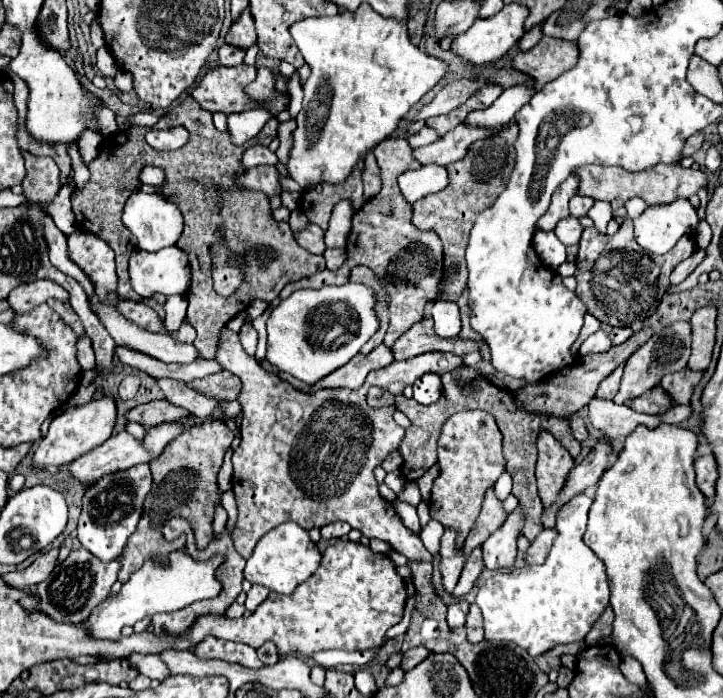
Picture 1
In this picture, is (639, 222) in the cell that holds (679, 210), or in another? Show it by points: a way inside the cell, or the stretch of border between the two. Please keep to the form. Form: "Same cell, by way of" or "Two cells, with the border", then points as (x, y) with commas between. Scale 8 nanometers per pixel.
Same cell, by way of (659, 218)

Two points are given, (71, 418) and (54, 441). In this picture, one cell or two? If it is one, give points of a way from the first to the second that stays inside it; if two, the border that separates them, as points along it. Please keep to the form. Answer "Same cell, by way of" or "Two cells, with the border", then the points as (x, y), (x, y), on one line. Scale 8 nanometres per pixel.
Same cell, by way of (56, 427)

